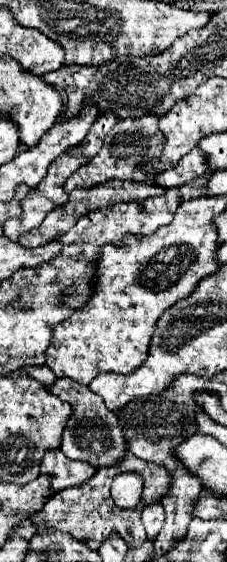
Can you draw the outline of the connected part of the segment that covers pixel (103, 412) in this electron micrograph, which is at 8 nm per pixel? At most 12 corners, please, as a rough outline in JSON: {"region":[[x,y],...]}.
{"region":[[58,379],[68,401],[60,447],[94,467],[126,455],[118,415],[86,385]]}

